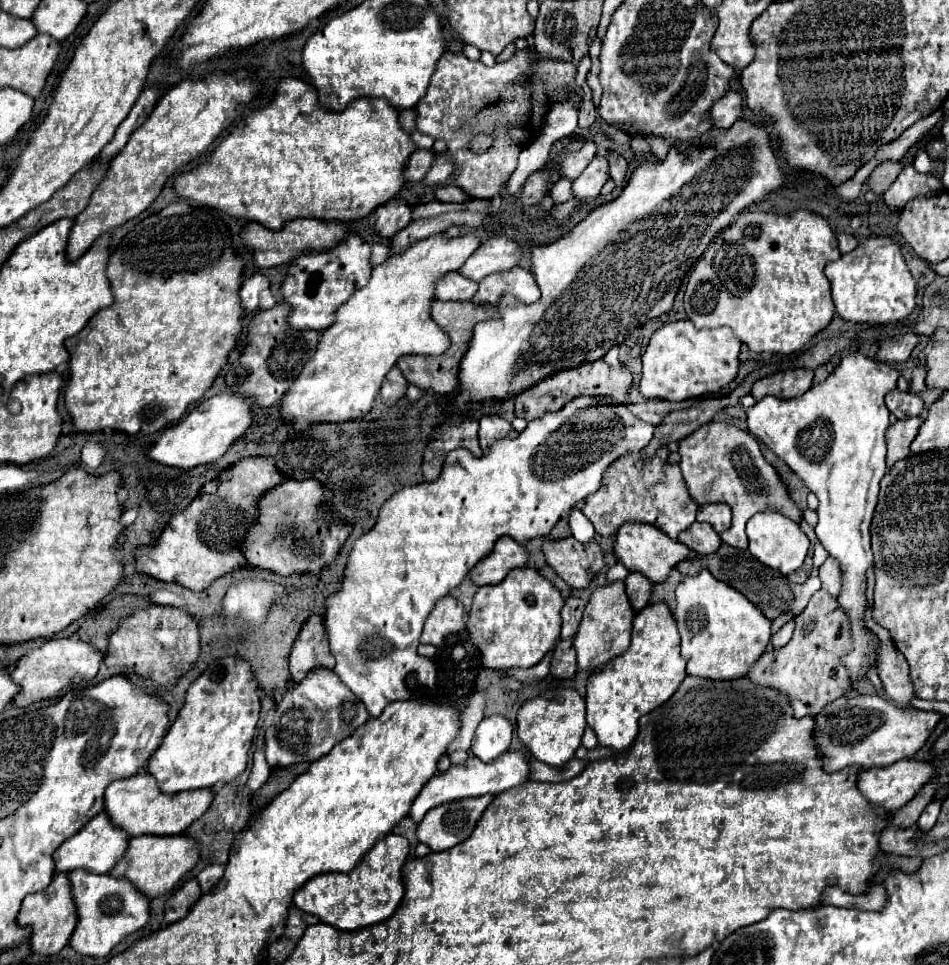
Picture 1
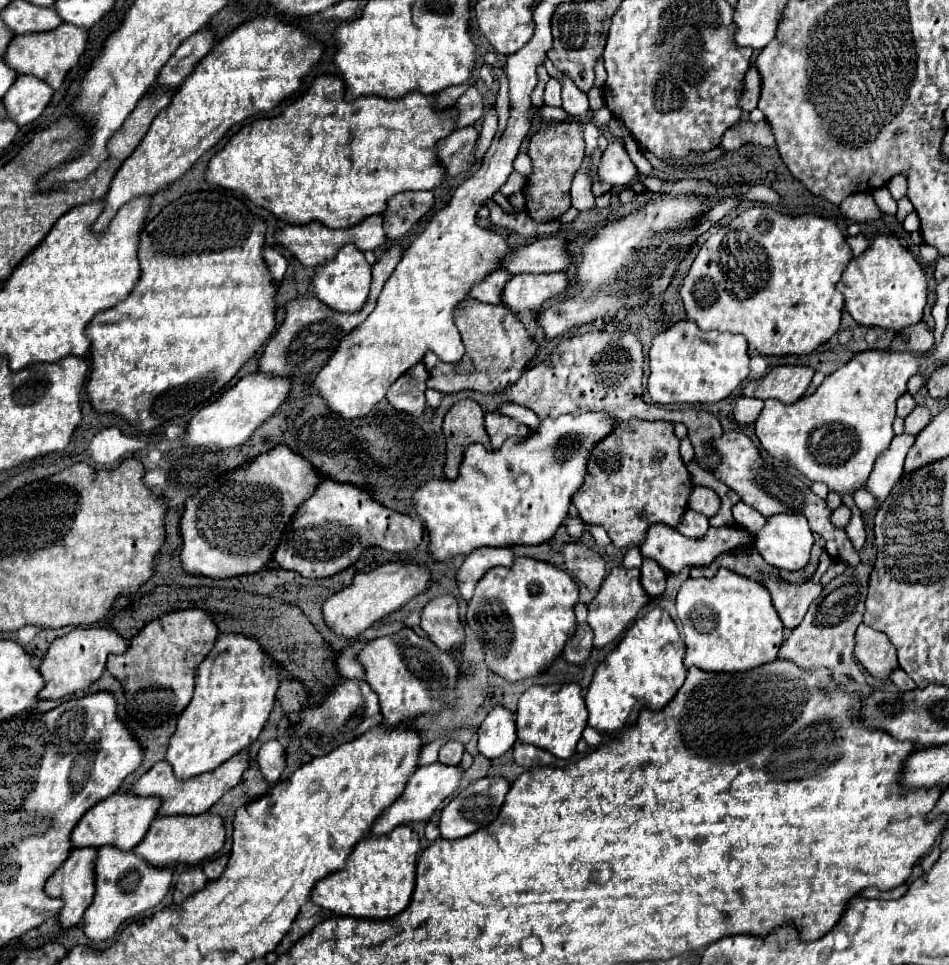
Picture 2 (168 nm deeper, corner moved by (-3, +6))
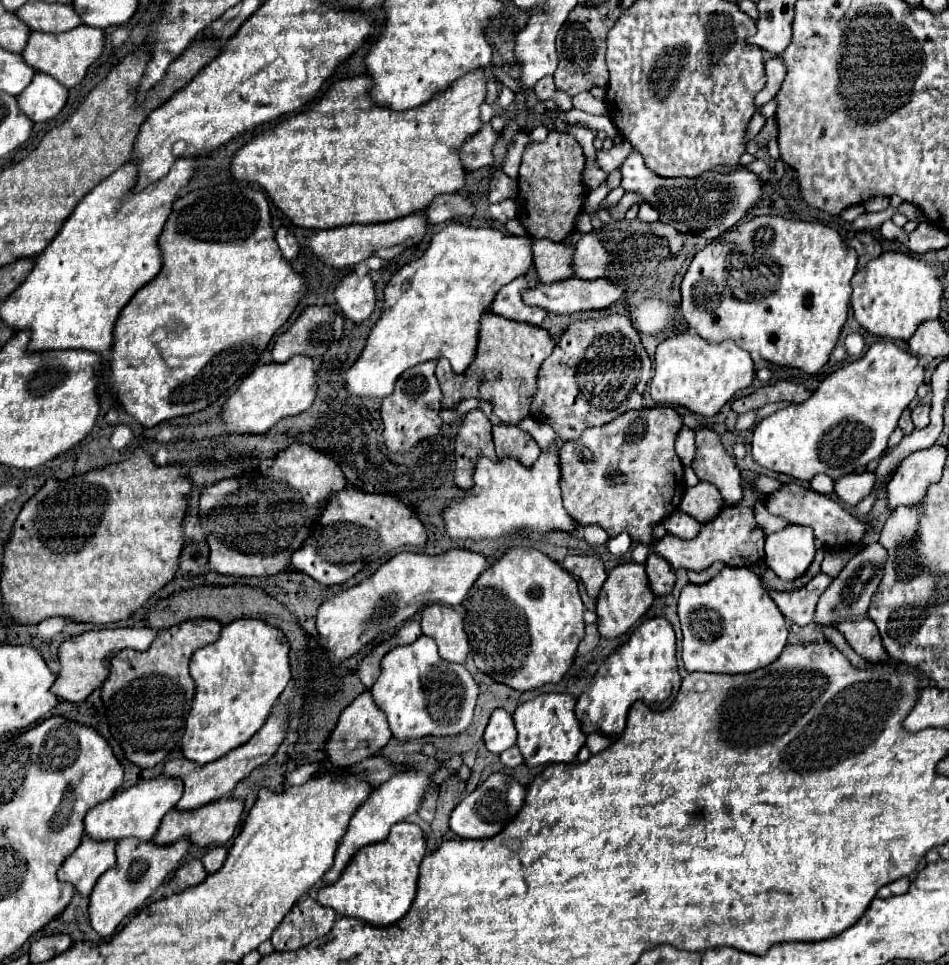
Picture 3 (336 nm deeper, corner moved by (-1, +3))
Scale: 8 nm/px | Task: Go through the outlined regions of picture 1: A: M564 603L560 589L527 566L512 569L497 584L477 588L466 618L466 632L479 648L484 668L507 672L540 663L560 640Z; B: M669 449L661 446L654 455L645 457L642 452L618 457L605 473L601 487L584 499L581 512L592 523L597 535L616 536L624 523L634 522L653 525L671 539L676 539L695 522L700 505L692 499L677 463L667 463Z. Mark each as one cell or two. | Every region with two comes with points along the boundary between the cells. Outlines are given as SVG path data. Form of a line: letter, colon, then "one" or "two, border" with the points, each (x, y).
A: one
B: one

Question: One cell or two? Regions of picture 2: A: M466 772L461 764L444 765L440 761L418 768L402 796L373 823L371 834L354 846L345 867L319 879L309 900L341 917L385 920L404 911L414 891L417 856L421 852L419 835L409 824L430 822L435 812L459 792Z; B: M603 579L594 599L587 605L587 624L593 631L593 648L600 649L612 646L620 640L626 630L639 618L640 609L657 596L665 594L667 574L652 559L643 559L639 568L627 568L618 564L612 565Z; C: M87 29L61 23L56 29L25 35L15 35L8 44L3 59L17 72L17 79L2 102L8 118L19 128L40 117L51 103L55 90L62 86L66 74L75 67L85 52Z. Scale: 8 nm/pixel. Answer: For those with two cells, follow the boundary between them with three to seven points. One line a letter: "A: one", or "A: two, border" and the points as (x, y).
A: two, border (408, 825), (400, 823), (387, 833), (371, 834)
B: two, border (639, 568), (639, 582), (643, 590), (651, 597)
C: two, border (17, 75), (32, 74), (43, 80), (54, 90)

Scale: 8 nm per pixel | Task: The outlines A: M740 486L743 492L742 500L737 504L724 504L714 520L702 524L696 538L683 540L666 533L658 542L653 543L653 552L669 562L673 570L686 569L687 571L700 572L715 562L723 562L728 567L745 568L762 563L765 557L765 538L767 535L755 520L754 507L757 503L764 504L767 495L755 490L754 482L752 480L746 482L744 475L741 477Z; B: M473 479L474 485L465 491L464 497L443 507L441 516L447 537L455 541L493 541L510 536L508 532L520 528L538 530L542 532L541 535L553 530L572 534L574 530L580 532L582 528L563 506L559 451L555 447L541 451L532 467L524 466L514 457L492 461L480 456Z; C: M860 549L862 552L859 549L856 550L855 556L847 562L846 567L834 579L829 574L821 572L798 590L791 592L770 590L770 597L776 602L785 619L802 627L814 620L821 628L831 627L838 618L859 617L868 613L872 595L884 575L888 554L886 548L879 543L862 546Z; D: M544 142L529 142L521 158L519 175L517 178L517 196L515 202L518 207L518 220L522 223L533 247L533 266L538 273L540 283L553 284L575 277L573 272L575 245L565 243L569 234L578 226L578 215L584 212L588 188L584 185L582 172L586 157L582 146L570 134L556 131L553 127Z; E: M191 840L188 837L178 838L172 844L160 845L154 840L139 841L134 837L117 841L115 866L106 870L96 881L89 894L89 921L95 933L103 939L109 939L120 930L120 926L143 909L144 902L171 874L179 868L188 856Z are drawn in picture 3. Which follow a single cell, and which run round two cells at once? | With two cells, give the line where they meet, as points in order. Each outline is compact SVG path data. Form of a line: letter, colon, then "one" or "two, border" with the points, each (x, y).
A: one
B: one
C: two, border (833, 579), (819, 596), (813, 619)
D: two, border (531, 239), (547, 238), (555, 242), (563, 241)
E: one

